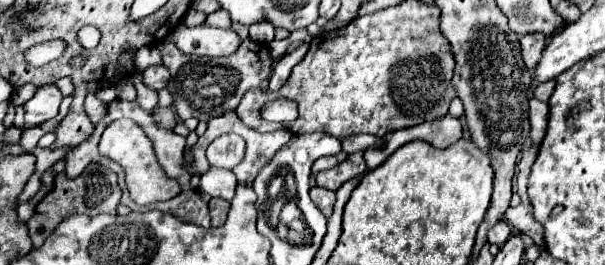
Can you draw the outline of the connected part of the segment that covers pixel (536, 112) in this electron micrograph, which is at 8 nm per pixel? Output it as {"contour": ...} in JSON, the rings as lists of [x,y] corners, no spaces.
{"contour":[[[530,99],[530,143],[538,149],[548,125],[548,105]]]}

